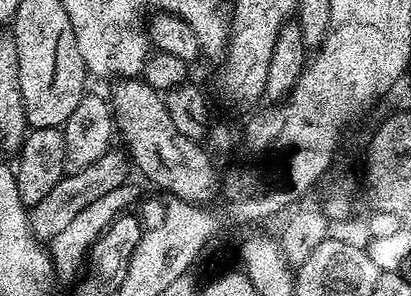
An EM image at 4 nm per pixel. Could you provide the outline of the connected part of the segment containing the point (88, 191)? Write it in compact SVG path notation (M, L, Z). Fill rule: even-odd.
M109 150L106 154L102 154L102 158L98 158L98 162L94 162L82 170L69 171L60 179L58 186L54 186L54 190L50 190L50 194L46 194L46 198L31 205L28 222L32 225L32 231L36 233L37 237L50 238L54 234L58 234L58 230L62 230L79 211L86 210L86 206L90 206L90 202L110 194L110 190L118 190L118 186L129 183L131 176L128 175L133 174L134 165L129 159L127 151L116 151Z

